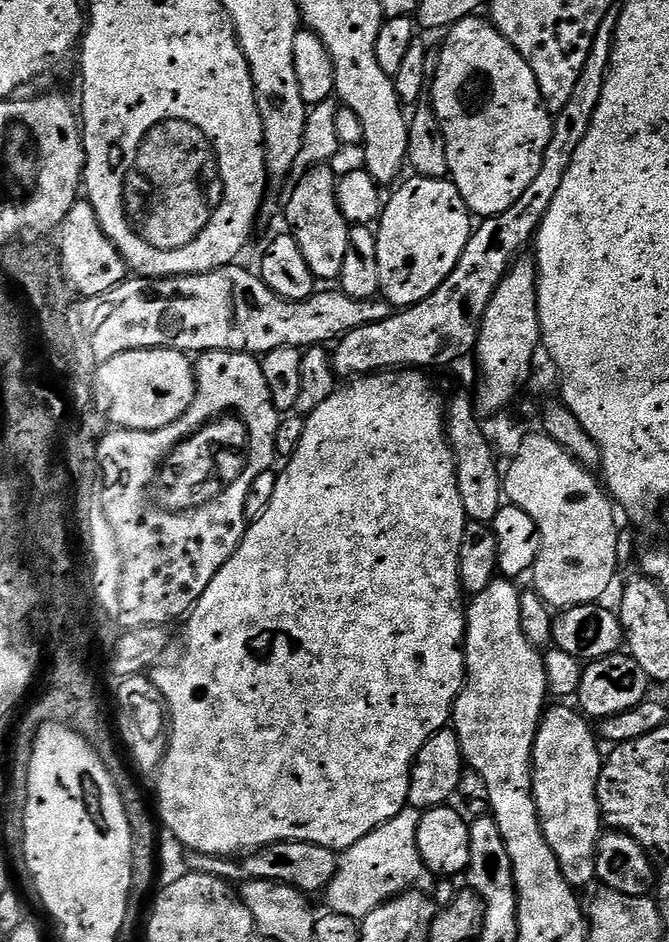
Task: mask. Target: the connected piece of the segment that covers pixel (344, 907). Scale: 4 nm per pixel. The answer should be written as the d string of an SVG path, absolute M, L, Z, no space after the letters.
M405 806L397 816L378 826L366 838L343 849L336 862L336 873L326 889L327 907L331 911L354 918L357 922L378 910L381 904L409 891L422 873L418 854L418 822L420 812Z

